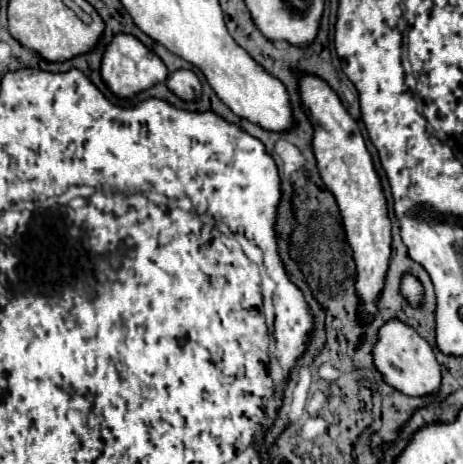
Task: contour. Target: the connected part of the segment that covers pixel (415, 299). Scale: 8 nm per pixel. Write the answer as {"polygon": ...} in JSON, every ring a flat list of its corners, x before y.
{"polygon":[[404,275,402,277,402,295,408,299,408,303,410,305,420,305,422,303,422,285,420,285,420,281,414,277,414,275]]}

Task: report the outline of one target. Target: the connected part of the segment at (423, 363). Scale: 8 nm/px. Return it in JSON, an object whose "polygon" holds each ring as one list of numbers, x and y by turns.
{"polygon":[[390,319,378,329,378,341,372,349,372,359,382,379,404,395,422,397,428,393,436,393,440,389,442,375,440,375,440,365,432,353,432,347,410,325,398,319]]}

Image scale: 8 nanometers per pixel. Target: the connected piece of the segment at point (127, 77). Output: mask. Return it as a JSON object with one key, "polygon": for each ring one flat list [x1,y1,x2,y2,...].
{"polygon":[[116,35,112,39,112,43,106,47,104,53,104,63,100,67,100,75,102,81,106,83,106,87,120,99,132,99,136,93,146,91,150,87,154,87,156,83,166,81,168,77,168,69,166,65,160,61,160,57,156,57,156,53,152,53,144,43,140,43,136,37,132,35]]}

